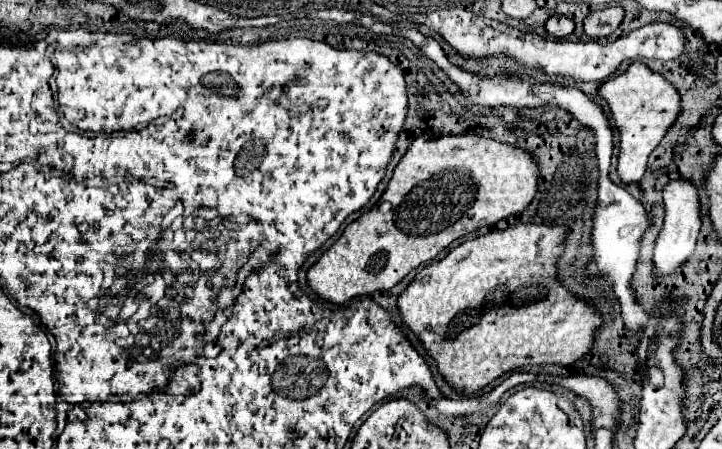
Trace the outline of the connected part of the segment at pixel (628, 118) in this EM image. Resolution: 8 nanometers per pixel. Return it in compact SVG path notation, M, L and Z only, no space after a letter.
M633 62L629 68L603 82L597 90L597 96L603 98L609 106L609 112L615 120L619 132L619 156L617 156L617 174L625 184L639 182L645 174L645 164L653 148L661 142L667 128L675 122L681 104L677 90L659 74L651 72L643 62Z

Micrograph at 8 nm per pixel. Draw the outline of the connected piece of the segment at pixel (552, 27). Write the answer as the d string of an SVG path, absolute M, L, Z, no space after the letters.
M561 14L551 16L551 18L547 20L547 24L545 24L547 34L551 34L551 36L555 36L555 38L563 38L563 36L571 34L573 28L575 28L575 24L573 24L569 18L561 16Z

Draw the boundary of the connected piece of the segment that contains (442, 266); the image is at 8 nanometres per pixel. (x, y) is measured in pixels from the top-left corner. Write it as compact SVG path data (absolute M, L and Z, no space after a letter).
M517 224L503 232L477 236L455 246L443 260L421 268L399 296L397 310L403 324L419 338L455 392L475 394L495 378L527 364L571 366L589 352L601 318L593 306L569 294L557 280L555 262L563 252L565 232L559 226Z

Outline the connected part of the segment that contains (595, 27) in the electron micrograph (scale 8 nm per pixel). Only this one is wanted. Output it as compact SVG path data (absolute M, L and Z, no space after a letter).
M611 6L605 10L595 10L585 18L585 34L593 40L607 38L613 34L623 20L623 10L619 6Z

